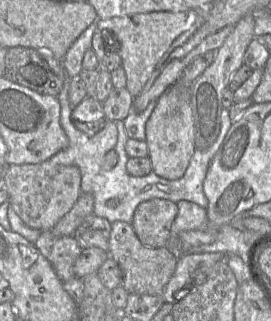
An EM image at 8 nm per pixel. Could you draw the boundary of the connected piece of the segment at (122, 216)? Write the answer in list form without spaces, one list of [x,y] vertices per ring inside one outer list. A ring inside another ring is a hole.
[[[66,77],[61,92],[56,96],[61,106],[60,123],[66,133],[69,144],[68,147],[49,159],[51,164],[56,165],[74,165],[77,166],[81,173],[81,192],[89,193],[94,198],[93,213],[99,217],[106,218],[110,223],[115,221],[124,221],[131,223],[136,207],[144,201],[153,198],[162,198],[175,203],[180,200],[194,202],[207,209],[208,200],[203,191],[203,183],[209,168],[209,165],[222,145],[228,130],[231,127],[229,109],[221,110],[221,129],[215,142],[207,149],[195,148],[194,154],[184,175],[176,180],[162,178],[151,171],[145,176],[131,176],[126,169],[129,156],[125,150],[128,139],[124,121],[106,121],[104,126],[94,135],[88,135],[77,129],[73,124],[71,114],[73,108],[69,102],[69,88],[72,78]],[[115,149],[118,154],[118,162],[111,170],[103,168],[105,154]]]

